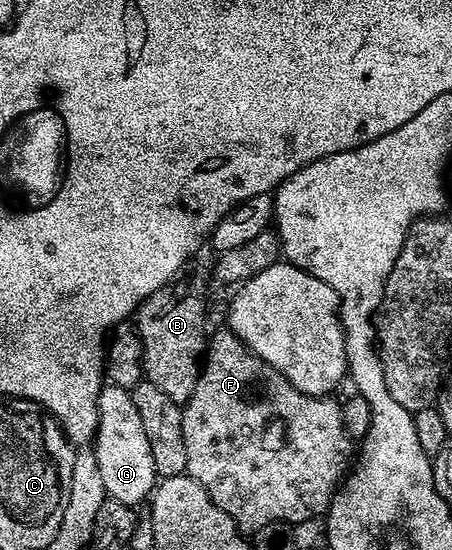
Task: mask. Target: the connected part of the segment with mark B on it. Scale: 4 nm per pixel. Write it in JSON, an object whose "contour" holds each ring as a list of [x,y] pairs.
{"contour":[[[192,267],[188,268],[190,279],[178,278],[163,289],[151,293],[151,297],[144,299],[135,312],[135,326],[143,345],[141,364],[145,370],[144,378],[151,385],[156,385],[162,393],[167,393],[167,397],[171,397],[171,401],[182,405],[191,397],[191,393],[195,393],[195,381],[199,381],[201,364],[207,346],[205,299],[201,296],[205,291],[205,279],[201,276],[199,268]]]}

